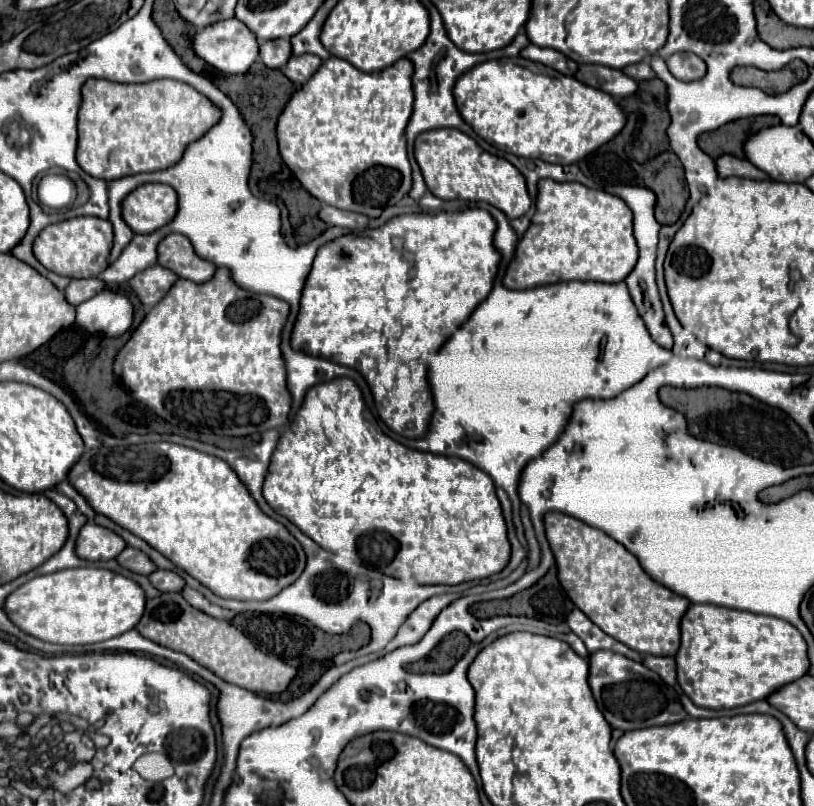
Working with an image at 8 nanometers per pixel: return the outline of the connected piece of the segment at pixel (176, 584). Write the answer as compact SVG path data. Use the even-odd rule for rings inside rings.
M156 569L154 573L148 575L150 583L162 591L162 593L168 593L168 591L180 591L184 587L184 579L180 575L176 575L174 571L162 571L162 569Z

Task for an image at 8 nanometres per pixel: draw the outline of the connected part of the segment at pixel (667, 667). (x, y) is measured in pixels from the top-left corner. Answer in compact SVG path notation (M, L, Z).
M644 655L642 665L656 671L664 683L676 685L676 661L674 657L654 657L654 655Z

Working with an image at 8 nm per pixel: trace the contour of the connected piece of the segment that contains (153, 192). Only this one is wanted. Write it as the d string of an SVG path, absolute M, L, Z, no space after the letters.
M144 183L122 201L122 219L134 233L152 233L176 213L178 197L170 185Z

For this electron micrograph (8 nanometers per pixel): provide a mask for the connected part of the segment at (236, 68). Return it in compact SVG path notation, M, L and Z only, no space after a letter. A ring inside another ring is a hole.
M236 17L206 25L202 31L194 35L192 47L200 59L204 59L208 65L224 73L246 73L258 57L256 37L252 37L252 31L242 21L236 21Z

